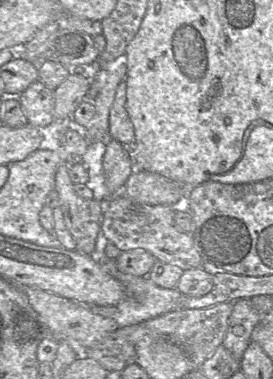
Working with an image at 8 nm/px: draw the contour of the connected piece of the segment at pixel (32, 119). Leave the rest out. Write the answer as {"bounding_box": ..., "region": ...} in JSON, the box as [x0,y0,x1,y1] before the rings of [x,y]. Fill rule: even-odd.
{"bounding_box":[18,80,54,128],"region":[[[37,80],[18,99],[29,124],[37,128],[54,124],[54,90]]]}

